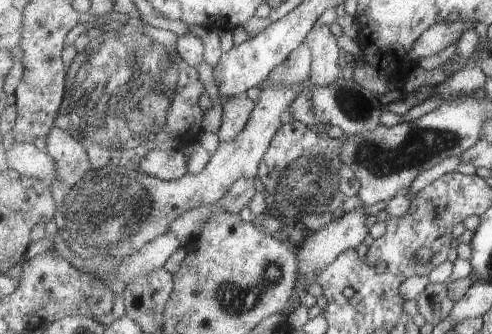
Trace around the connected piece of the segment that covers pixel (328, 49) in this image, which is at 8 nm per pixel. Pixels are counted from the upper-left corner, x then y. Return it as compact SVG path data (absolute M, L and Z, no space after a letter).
M329 25L313 27L306 39L312 50L313 62L310 79L307 85L313 87L328 87L332 85L341 75L341 48L338 38L331 32Z

